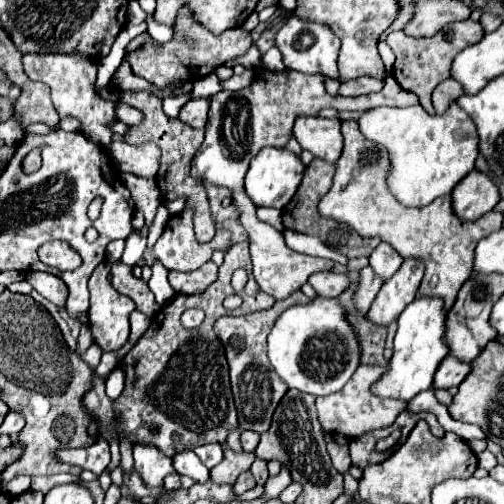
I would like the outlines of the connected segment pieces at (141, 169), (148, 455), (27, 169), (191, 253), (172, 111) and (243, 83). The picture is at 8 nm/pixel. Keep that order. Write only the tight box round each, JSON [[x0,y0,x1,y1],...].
[[109,142,161,178],[133,442,173,488],[22,148,42,174],[143,210,231,272],[162,93,190,118],[223,72,255,90]]

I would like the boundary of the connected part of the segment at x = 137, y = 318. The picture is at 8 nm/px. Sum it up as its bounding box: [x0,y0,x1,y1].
[127,310,149,353]

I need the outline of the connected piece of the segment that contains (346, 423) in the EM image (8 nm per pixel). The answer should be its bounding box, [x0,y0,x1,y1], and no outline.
[317,364,407,440]

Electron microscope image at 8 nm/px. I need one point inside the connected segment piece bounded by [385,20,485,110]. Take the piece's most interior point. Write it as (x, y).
(422, 63)

